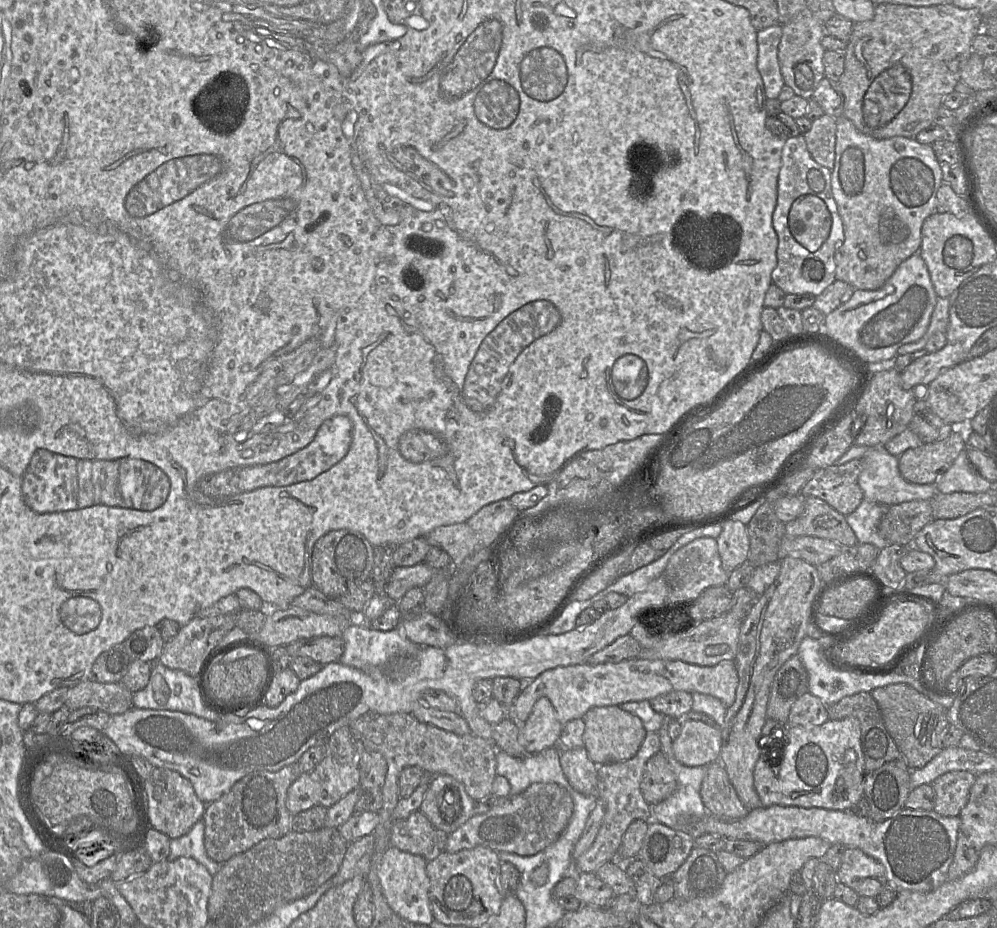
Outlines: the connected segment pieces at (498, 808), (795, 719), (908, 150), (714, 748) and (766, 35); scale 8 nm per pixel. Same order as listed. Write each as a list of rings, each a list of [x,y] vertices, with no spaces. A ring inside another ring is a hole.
[[[534,783],[518,795],[499,798],[487,813],[468,819],[449,835],[444,851],[456,853],[485,846],[497,852],[532,856],[558,839],[572,814],[573,801],[565,788],[555,783]]]
[[[807,692],[792,705],[788,726],[820,726],[829,719],[827,706],[816,696]]]
[[[841,116],[835,119],[835,163],[831,170],[831,189],[845,237],[835,252],[835,278],[856,290],[877,290],[904,260],[919,253],[922,224],[936,212],[936,193],[943,183],[941,163],[932,145],[903,136],[875,139],[861,133],[848,118]]]
[[[689,720],[681,725],[679,736],[672,741],[674,757],[685,766],[707,766],[719,761],[722,736],[720,727]]]
[[[780,24],[757,32],[757,68],[764,84],[767,99],[776,99],[785,84],[778,59],[778,46],[781,37],[782,25]]]

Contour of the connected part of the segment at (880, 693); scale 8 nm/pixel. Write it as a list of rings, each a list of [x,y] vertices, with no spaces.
[[[905,683],[890,684],[878,687],[871,692],[877,702],[887,731],[893,738],[899,751],[902,753],[910,770],[923,768],[933,757],[943,749],[943,738],[947,727],[950,725],[947,719],[947,709],[934,702],[926,695]]]

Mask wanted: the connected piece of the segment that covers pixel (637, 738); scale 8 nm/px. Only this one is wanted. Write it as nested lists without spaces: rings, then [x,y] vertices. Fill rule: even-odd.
[[[618,705],[593,707],[584,715],[584,747],[589,758],[596,764],[622,762],[634,757],[646,736],[641,719]]]

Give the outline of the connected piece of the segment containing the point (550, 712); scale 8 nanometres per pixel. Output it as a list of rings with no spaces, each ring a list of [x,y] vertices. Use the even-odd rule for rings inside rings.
[[[541,697],[520,729],[519,742],[528,755],[534,755],[547,748],[558,747],[562,730],[563,725],[551,701]]]

